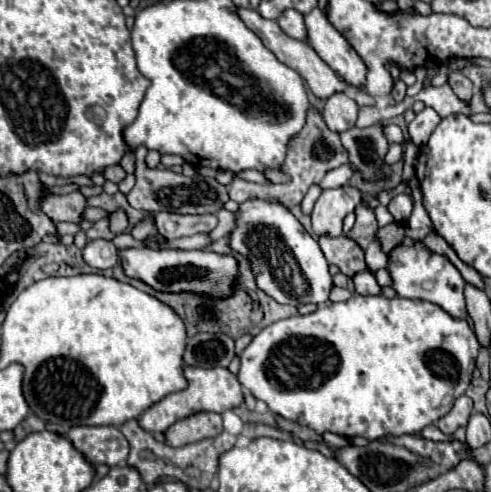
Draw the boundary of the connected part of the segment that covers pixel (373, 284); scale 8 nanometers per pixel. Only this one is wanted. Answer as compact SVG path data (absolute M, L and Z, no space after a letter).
M372 272L358 274L358 278L354 278L354 286L356 286L356 292L362 294L362 296L368 296L368 294L378 296L380 290L382 290L382 288L378 286L378 282L376 282L376 278L374 278Z

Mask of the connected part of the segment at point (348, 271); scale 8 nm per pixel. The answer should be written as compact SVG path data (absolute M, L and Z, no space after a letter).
M322 236L318 242L326 260L330 264L336 264L342 270L342 274L346 274L348 278L356 276L358 272L368 270L366 260L364 260L364 250L354 240L346 236L338 236L338 238Z

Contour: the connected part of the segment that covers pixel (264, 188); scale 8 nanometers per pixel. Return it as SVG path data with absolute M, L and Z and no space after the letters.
M310 106L308 114L306 114L306 124L290 140L290 146L288 146L288 152L286 152L286 160L280 166L280 170L284 174L288 174L290 182L284 182L284 184L254 184L254 182L246 182L246 180L234 176L234 182L228 186L230 198L236 200L238 204L242 204L246 200L252 200L252 198L258 198L258 200L276 200L276 202L284 204L286 208L292 208L292 206L296 206L296 204L302 202L306 190L312 184L320 184L320 180L324 178L324 174L330 172L330 170L334 170L334 168L338 168L340 164L346 164L346 150L340 144L340 134L328 130L326 122L322 120L322 114L314 106Z

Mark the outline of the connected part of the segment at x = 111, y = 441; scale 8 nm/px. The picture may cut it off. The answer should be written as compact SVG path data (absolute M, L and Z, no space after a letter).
M72 426L68 438L92 466L124 464L130 452L124 434L116 426Z

